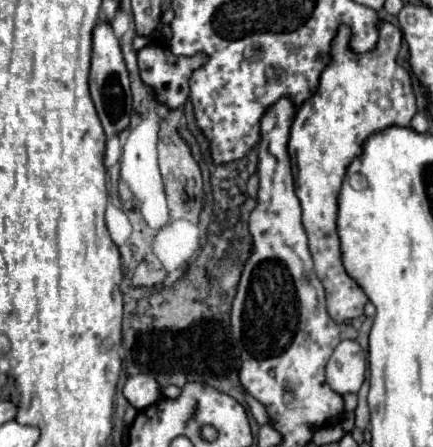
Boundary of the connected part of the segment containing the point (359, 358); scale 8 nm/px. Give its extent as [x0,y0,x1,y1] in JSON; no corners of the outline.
[327,341,367,395]

